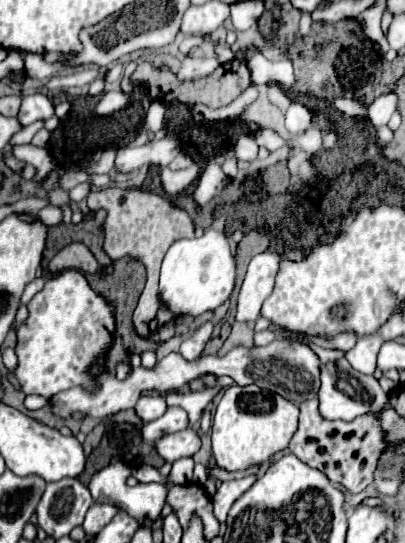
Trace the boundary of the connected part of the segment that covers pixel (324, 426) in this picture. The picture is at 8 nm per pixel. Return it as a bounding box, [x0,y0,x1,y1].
[289,398,385,492]

